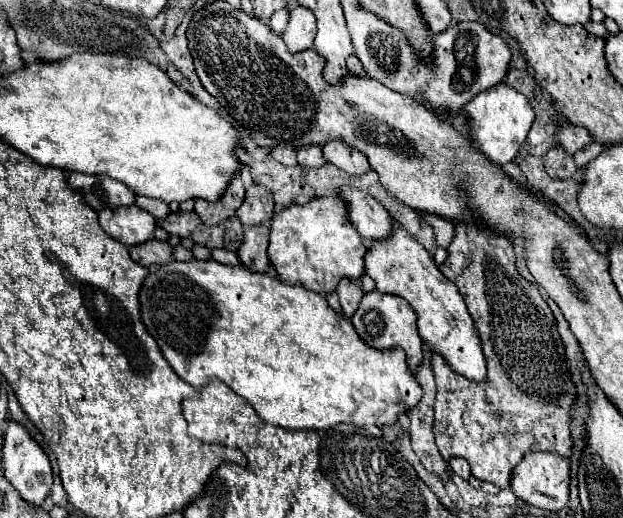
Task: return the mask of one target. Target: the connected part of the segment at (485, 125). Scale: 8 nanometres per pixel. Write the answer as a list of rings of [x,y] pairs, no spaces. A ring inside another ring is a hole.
[[[505,82],[497,84],[495,88],[487,90],[487,92],[481,92],[463,110],[465,110],[465,114],[469,114],[469,118],[465,122],[465,126],[469,130],[469,138],[491,162],[495,162],[499,166],[511,162],[519,154],[519,148],[525,142],[529,126],[535,118],[527,98],[523,94],[515,92]]]

